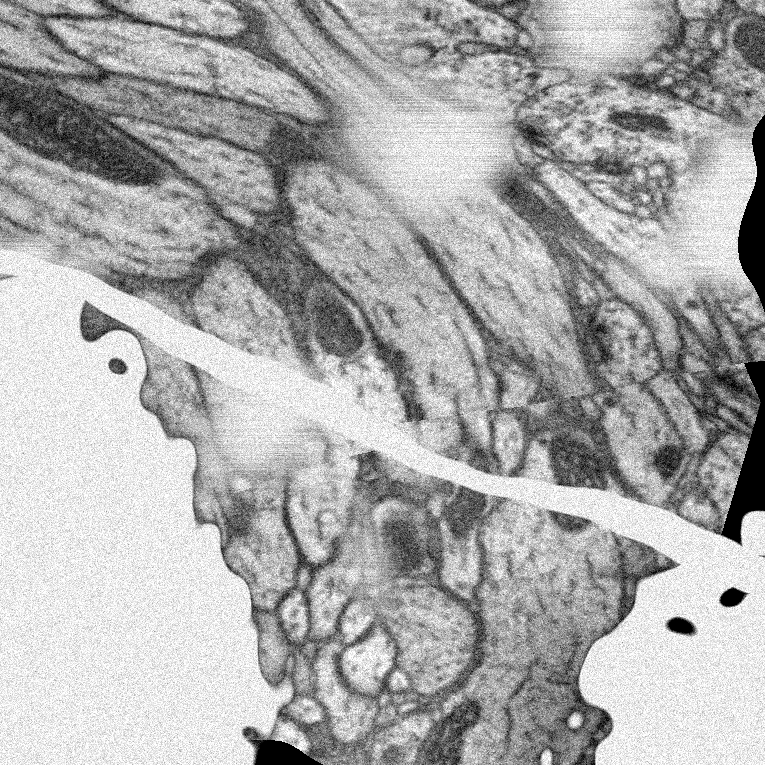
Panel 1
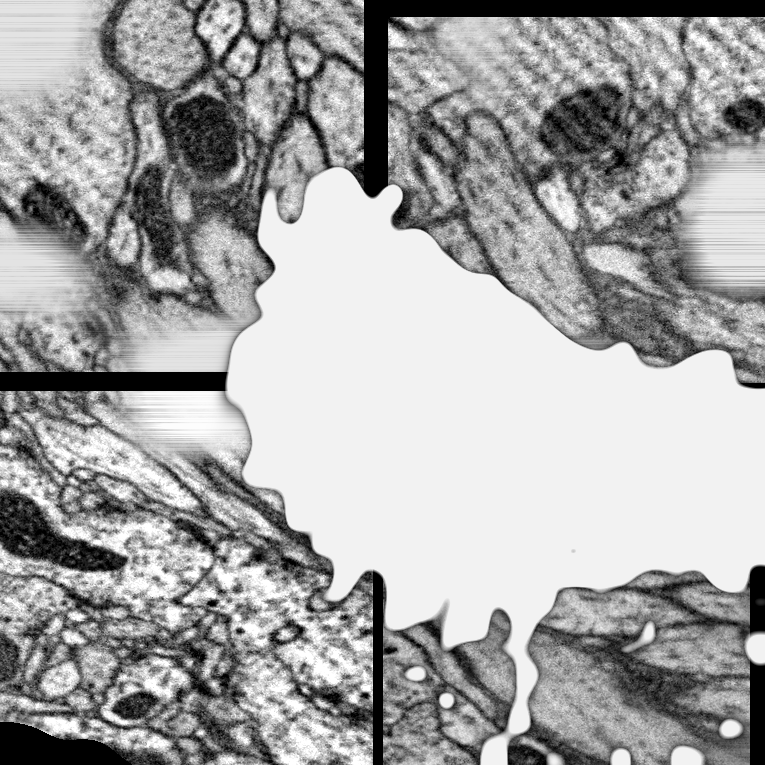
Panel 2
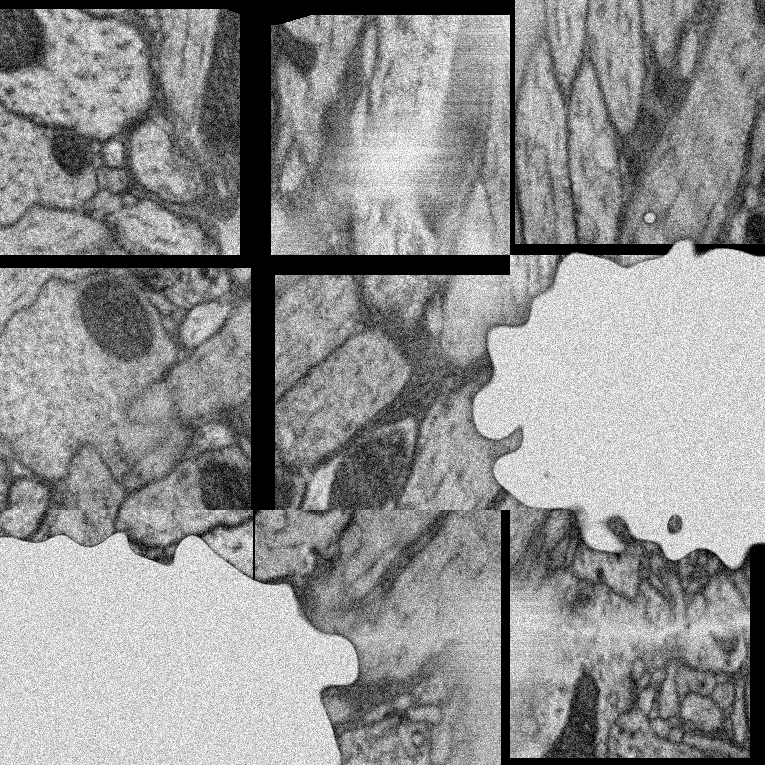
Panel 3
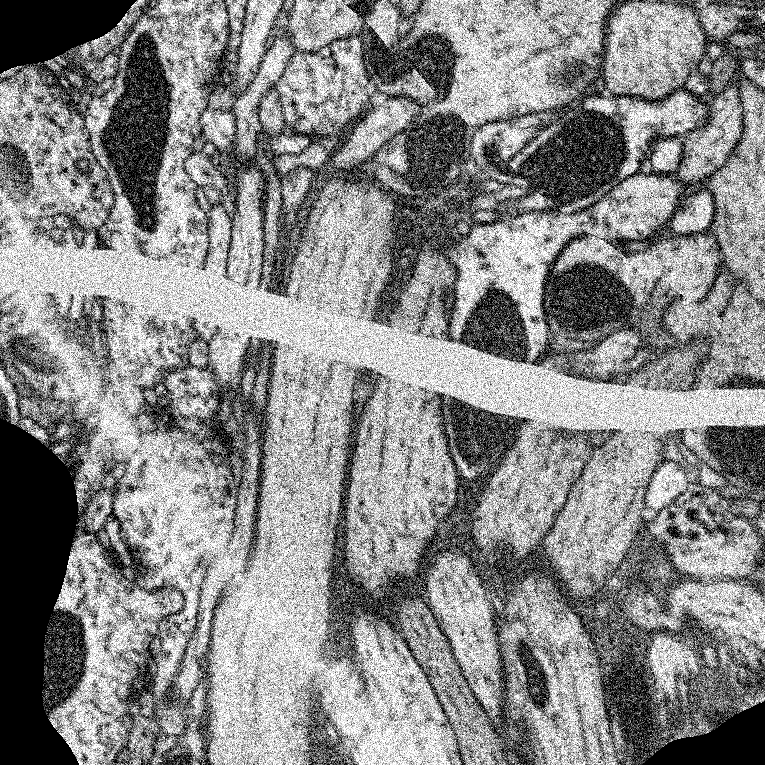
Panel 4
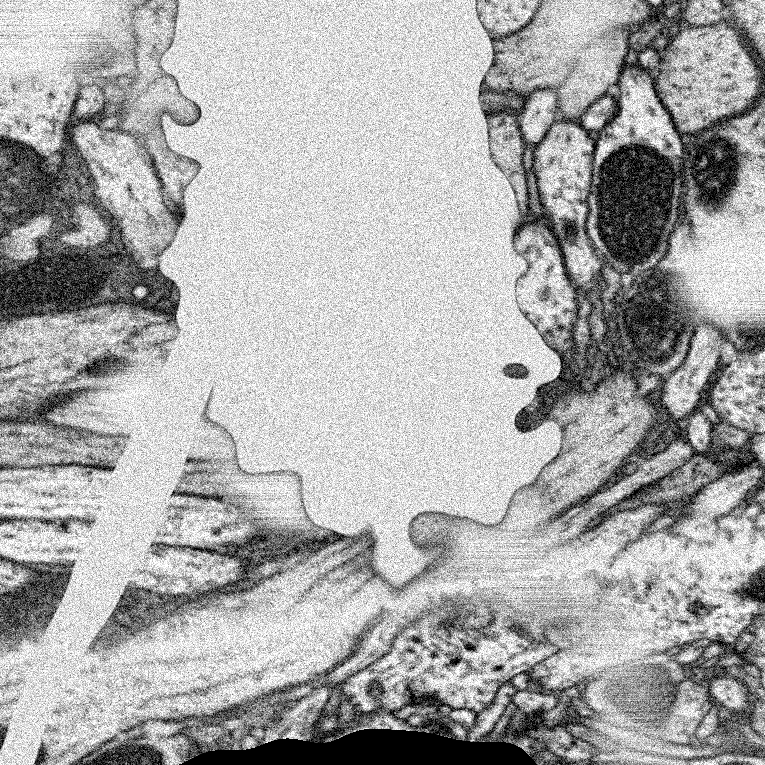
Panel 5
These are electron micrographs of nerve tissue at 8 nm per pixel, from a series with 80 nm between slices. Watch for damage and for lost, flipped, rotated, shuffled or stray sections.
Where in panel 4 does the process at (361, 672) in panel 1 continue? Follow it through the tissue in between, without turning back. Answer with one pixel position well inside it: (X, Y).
(570, 165)

